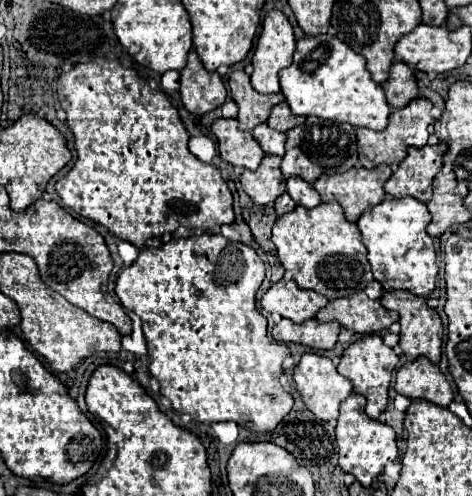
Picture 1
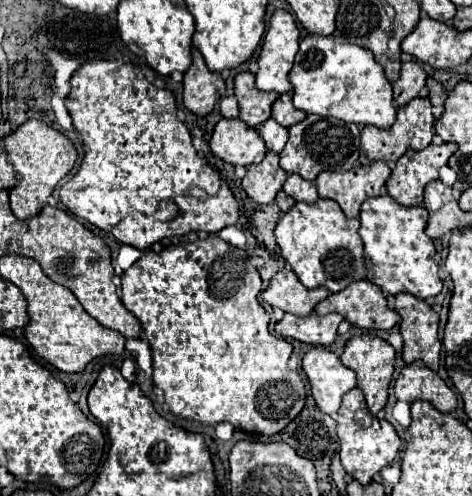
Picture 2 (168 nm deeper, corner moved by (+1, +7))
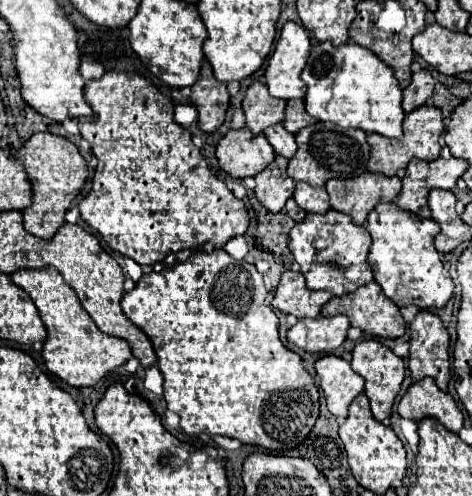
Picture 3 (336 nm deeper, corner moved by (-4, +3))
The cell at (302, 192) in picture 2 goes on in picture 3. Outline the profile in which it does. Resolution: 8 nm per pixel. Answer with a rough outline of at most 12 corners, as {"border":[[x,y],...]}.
{"border":[[296,183],[294,201],[306,213],[330,209],[324,187]]}

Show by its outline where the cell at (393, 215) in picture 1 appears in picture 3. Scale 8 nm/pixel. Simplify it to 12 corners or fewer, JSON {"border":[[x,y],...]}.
{"border":[[378,203],[368,263],[398,307],[440,309],[454,281],[436,221]]}

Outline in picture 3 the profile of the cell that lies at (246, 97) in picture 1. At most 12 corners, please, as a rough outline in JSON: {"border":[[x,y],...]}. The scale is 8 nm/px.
{"border":[[254,81],[242,109],[246,127],[260,135],[284,121],[286,101]]}

